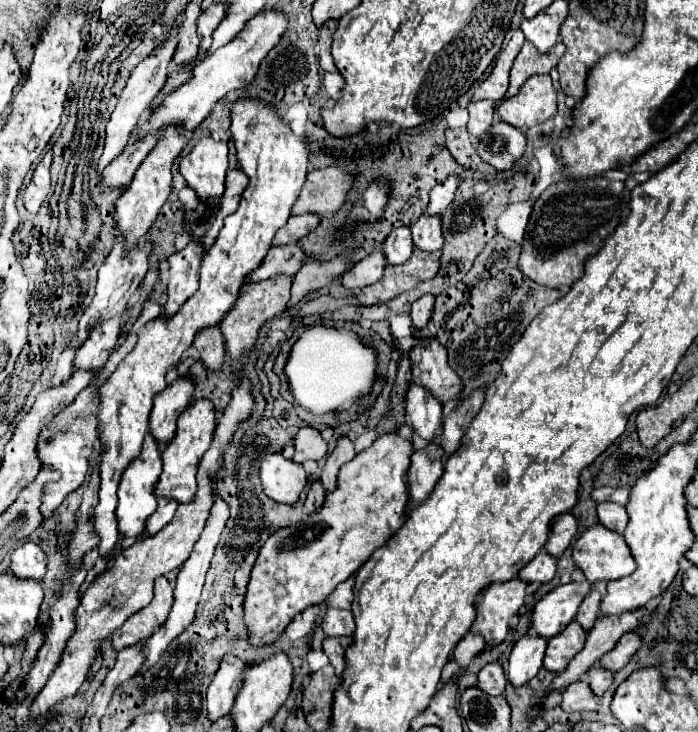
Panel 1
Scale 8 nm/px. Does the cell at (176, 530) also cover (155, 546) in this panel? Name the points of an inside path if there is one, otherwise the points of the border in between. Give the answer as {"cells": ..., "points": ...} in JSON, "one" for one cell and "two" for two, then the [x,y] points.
{"cells":"one","points":[[165,536]]}

